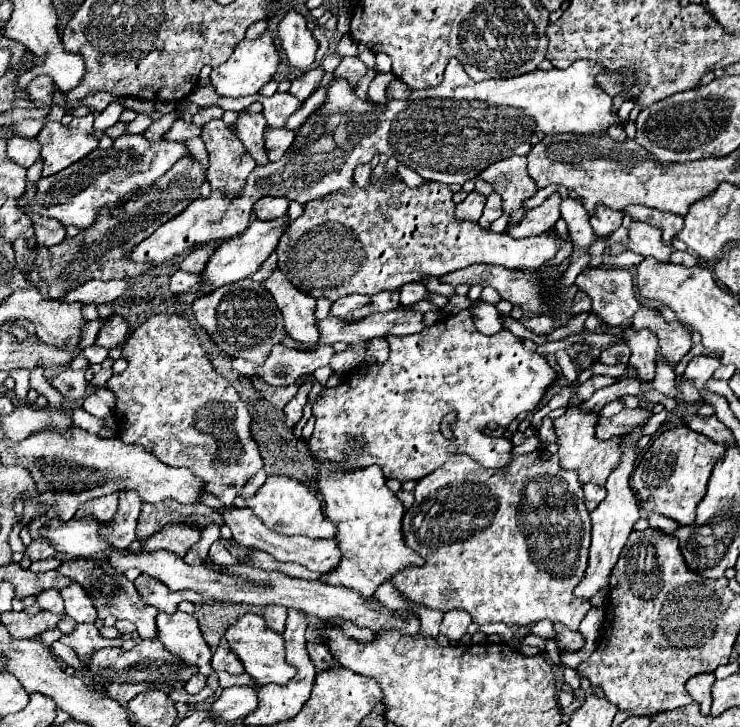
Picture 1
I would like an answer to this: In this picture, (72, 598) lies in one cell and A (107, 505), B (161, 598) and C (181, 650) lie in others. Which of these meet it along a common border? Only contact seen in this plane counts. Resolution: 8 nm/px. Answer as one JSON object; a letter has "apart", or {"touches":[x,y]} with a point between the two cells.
{"A":"apart","B":"apart","C":"apart"}

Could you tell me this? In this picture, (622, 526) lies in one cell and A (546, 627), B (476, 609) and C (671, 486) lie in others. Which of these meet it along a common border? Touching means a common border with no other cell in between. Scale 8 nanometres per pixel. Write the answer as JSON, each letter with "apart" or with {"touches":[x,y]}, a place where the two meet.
{"A":"apart","B":{"touches":[587,561]},"C":{"touches":[634,492]}}

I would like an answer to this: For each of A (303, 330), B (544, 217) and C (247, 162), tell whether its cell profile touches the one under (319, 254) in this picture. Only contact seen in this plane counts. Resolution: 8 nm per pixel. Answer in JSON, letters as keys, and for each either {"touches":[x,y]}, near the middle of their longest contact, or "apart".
{"A":{"touches":[294,285]},"B":{"touches":[524,237]},"C":"apart"}

